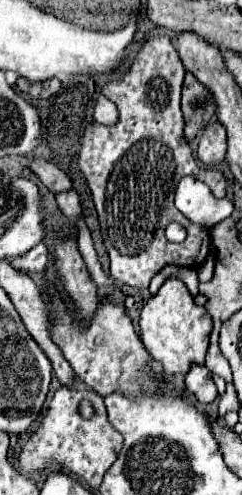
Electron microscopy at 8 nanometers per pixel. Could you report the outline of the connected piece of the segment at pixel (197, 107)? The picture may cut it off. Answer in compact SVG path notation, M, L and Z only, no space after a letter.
M186 73L182 85L182 113L184 113L184 137L192 141L208 123L216 117L216 103L206 87L198 85L192 73Z

